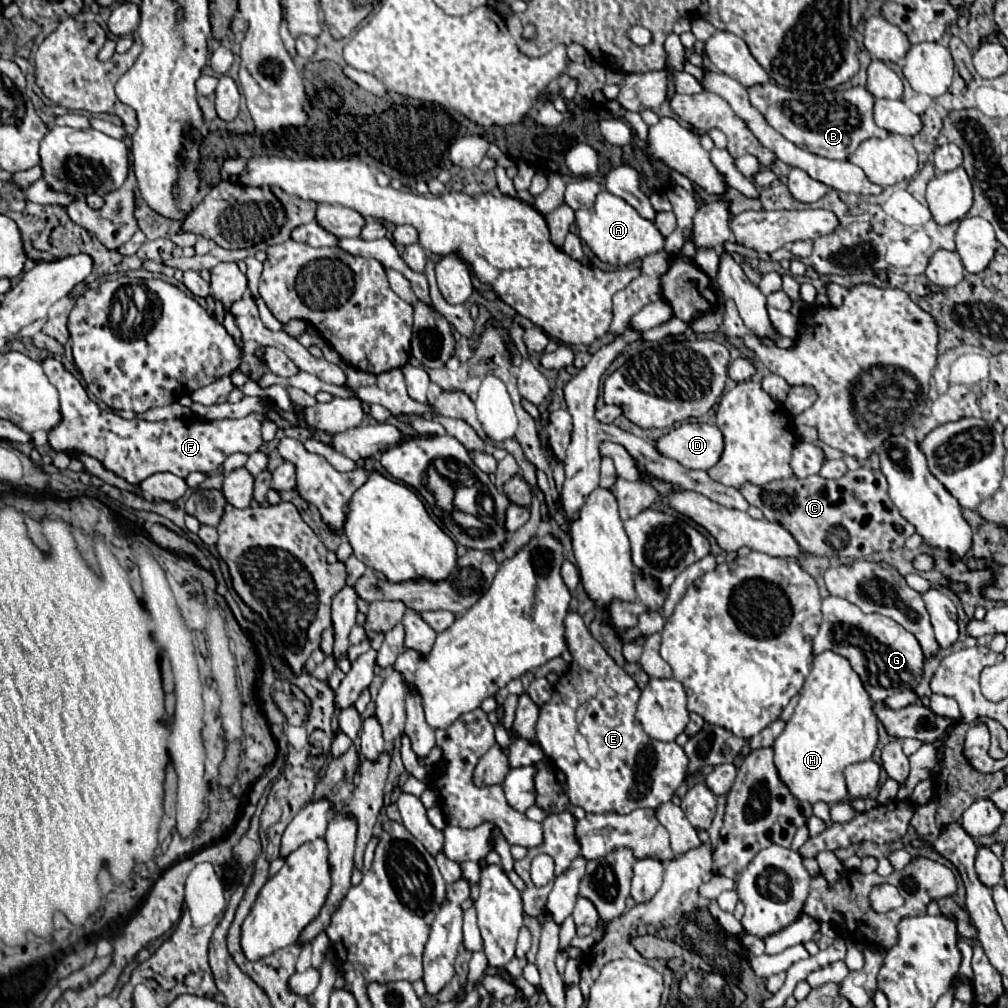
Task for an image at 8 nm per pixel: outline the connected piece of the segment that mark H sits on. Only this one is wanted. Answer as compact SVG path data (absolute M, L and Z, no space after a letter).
M825 650L823 654L817 655L813 653L811 668L805 684L803 682L799 704L791 720L785 724L785 730L779 734L779 738L773 744L775 766L779 770L781 780L799 800L811 804L819 800L825 800L827 804L841 802L847 798L847 788L843 778L845 766L869 760L875 746L877 746L877 716L873 714L873 702L867 690L863 688L861 678L855 674L855 670L851 670L851 664L841 654L835 654L833 650Z

